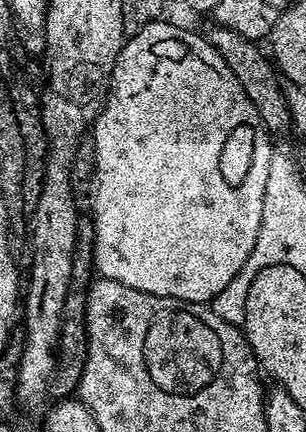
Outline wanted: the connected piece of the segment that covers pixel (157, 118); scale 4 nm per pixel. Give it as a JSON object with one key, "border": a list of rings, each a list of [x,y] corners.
{"border":[[[166,20],[153,21],[147,23],[146,26],[132,35],[122,46],[117,63],[113,69],[113,78],[109,82],[109,94],[105,97],[105,107],[102,108],[101,114],[91,127],[91,139],[93,138],[93,166],[97,169],[97,187],[93,190],[93,211],[91,217],[93,220],[93,264],[96,273],[102,278],[110,278],[119,284],[127,284],[127,288],[139,288],[139,292],[147,292],[151,296],[159,296],[160,298],[174,298],[175,300],[183,300],[184,302],[204,302],[212,303],[215,296],[219,296],[219,292],[223,292],[223,288],[227,288],[227,284],[231,284],[231,280],[235,280],[235,276],[247,264],[247,256],[251,256],[251,248],[255,248],[255,240],[259,236],[259,224],[263,220],[263,200],[258,192],[252,191],[247,195],[251,199],[248,203],[239,202],[239,193],[236,188],[227,181],[223,180],[223,172],[219,170],[219,154],[223,149],[223,144],[227,141],[227,136],[240,125],[251,125],[257,127],[261,123],[259,112],[255,108],[255,104],[251,104],[251,100],[247,96],[247,92],[243,92],[243,84],[239,84],[239,80],[235,80],[235,72],[231,72],[231,68],[227,68],[227,64],[223,60],[223,56],[219,56],[219,52],[215,52],[215,48],[209,43],[208,37],[196,34],[193,30],[184,30],[181,26],[176,26],[173,22],[165,22]]]}

